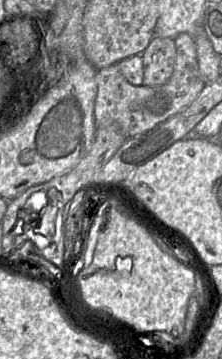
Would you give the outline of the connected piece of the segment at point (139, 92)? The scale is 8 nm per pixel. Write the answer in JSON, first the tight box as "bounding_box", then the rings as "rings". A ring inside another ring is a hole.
{"bounding_box":[94,33,206,139],"rings":[[[186,33],[178,35],[174,41],[175,67],[172,76],[163,85],[133,86],[124,78],[118,64],[97,70],[97,96],[94,106],[96,130],[101,126],[119,123],[124,128],[126,139],[132,138],[146,133],[191,105],[206,85],[199,72],[196,46],[193,38]]]}

